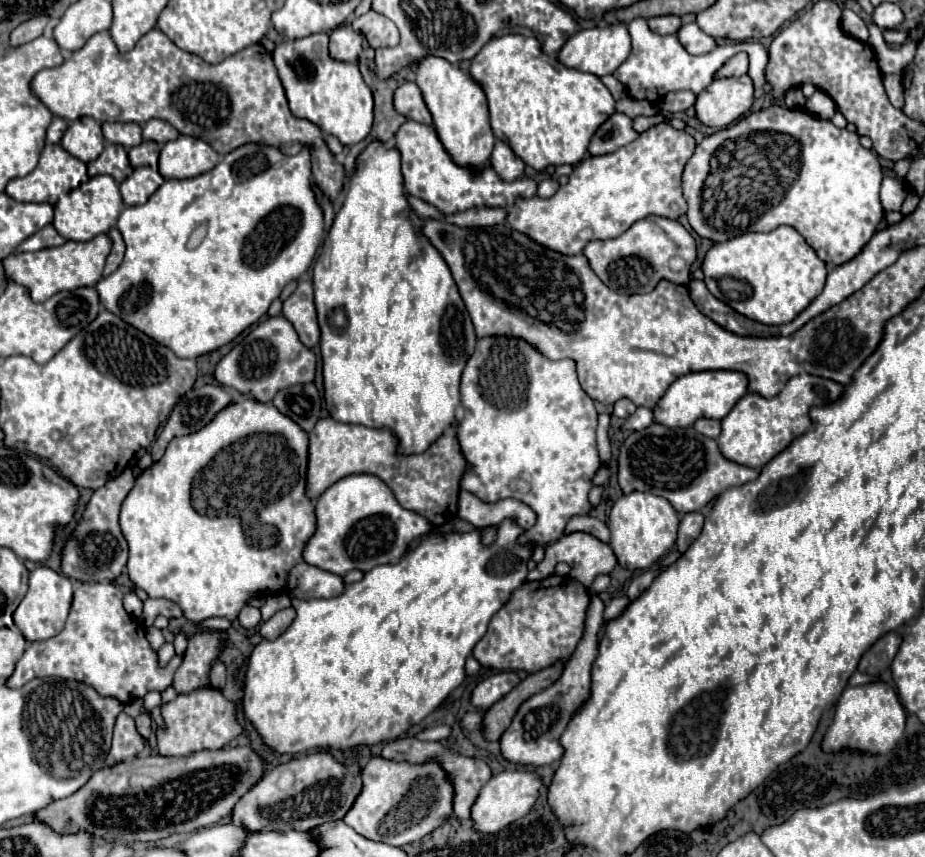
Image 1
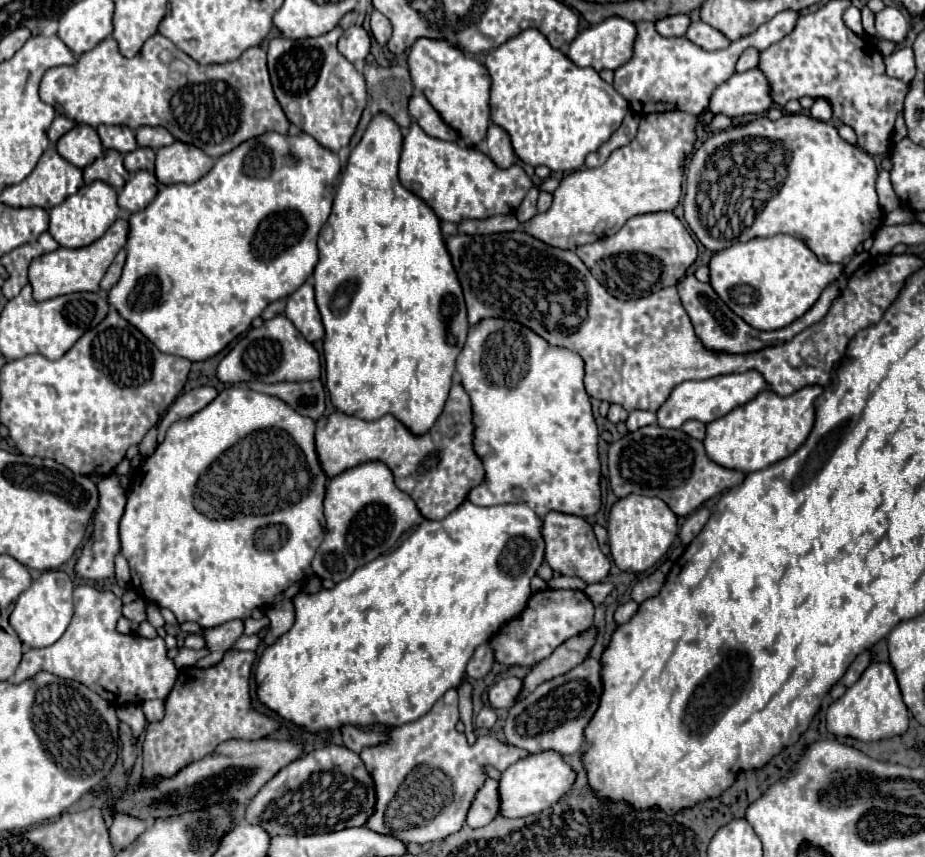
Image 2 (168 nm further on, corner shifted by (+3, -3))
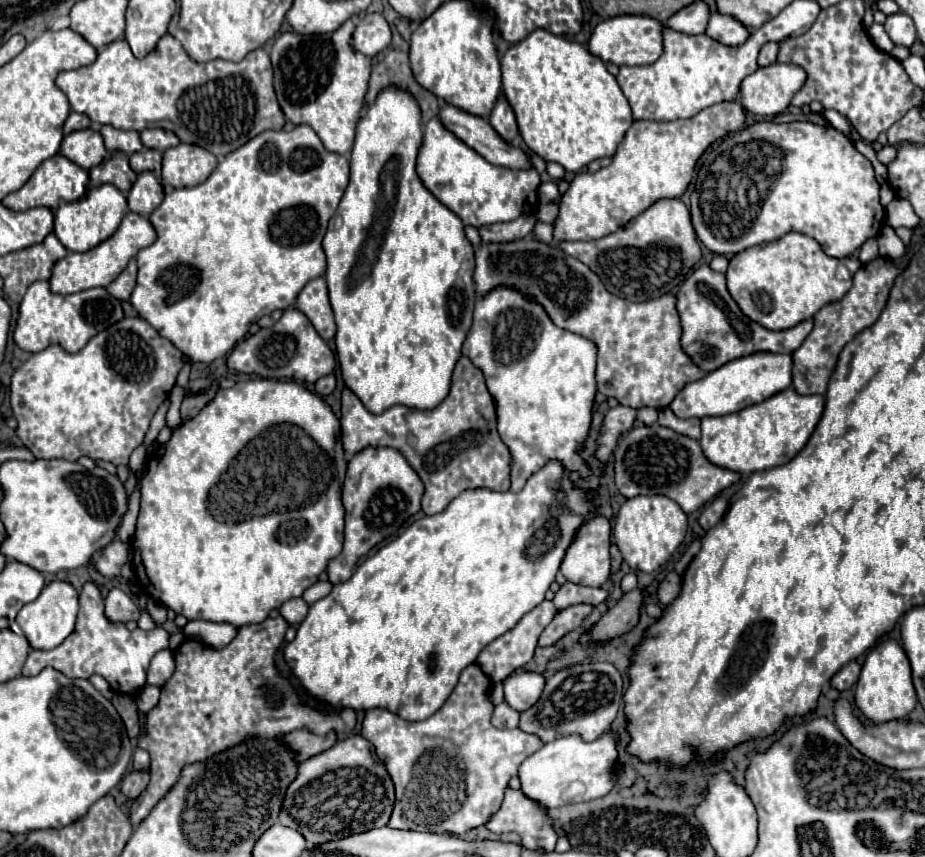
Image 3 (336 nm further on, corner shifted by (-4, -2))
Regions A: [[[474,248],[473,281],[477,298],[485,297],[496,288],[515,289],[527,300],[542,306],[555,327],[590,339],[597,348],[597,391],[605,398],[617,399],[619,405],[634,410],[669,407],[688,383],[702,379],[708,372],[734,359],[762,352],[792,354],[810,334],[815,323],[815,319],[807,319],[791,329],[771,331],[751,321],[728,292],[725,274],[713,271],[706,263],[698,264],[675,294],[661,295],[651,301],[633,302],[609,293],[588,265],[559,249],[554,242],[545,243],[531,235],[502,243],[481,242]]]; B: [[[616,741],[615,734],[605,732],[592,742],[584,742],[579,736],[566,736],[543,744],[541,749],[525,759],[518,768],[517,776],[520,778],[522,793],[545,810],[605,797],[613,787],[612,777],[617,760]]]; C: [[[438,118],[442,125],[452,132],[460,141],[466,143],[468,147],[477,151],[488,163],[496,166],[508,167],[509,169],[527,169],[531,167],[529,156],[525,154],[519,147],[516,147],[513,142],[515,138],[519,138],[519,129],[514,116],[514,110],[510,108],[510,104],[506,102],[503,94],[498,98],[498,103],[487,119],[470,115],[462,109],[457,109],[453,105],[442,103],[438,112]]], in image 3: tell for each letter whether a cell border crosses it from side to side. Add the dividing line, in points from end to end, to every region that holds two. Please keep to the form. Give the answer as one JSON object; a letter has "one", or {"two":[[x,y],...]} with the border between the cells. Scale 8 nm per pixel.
{"A":{"two":[[676,293],[676,308],[681,327],[680,346],[706,373]]},"B":"one","C":{"two":[[487,119],[487,122],[495,132],[506,142],[512,144]]}}

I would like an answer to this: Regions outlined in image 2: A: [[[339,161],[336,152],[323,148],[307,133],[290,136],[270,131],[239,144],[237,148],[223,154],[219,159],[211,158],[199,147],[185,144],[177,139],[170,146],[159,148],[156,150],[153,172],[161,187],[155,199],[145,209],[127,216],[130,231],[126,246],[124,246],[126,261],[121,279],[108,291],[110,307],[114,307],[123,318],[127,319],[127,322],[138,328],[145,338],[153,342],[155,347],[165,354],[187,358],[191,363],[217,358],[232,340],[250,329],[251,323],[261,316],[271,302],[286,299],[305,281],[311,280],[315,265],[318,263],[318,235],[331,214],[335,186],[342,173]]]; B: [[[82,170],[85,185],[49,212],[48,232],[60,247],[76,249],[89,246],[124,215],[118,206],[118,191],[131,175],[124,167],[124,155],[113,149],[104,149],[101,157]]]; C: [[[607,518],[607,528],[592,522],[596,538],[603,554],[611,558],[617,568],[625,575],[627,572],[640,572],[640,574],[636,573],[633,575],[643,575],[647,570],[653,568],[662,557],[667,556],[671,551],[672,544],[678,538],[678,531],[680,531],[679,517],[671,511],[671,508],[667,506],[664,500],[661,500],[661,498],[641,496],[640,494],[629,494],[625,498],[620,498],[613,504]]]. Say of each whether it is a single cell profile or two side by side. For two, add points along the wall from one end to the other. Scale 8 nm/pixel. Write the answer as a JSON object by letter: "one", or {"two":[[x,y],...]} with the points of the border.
{"A":{"two":[[216,159],[213,165],[192,183],[179,182],[161,185]]},"B":{"two":[[85,185],[99,179],[109,183],[117,191]]},"C":{"two":[[606,528],[607,543],[610,557]]}}

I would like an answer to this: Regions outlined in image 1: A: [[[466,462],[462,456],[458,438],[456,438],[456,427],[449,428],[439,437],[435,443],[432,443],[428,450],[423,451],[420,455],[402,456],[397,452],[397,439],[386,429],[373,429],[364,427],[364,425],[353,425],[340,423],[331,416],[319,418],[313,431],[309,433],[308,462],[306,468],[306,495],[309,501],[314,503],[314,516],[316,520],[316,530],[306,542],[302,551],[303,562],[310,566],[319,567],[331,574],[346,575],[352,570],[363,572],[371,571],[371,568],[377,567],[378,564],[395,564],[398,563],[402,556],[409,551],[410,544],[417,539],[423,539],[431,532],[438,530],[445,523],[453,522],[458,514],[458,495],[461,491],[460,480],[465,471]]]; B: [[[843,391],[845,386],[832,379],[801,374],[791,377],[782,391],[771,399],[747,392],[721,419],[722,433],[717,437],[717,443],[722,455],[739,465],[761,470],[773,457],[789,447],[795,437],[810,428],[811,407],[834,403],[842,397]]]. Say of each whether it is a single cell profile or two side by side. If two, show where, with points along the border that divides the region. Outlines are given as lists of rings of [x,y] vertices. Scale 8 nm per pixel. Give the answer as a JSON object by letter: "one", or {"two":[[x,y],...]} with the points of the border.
{"A":{"two":[[313,502],[339,478],[366,472],[377,476],[402,507],[421,514],[434,530]]},"B":"one"}

